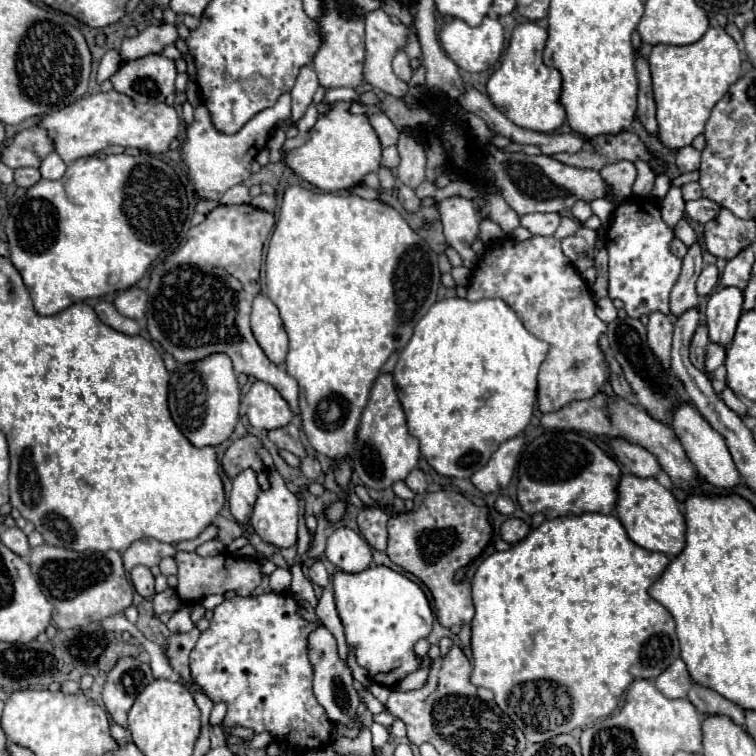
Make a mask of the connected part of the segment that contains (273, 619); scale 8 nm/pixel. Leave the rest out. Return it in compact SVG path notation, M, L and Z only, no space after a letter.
M291 594L235 596L219 604L213 620L189 656L193 682L217 704L227 704L223 726L269 732L277 742L293 750L319 750L331 744L333 722L313 696L313 668L309 668L305 636L309 624L297 616Z

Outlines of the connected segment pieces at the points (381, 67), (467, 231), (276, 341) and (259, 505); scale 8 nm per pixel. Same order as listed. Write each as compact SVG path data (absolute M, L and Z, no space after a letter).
M383 8L365 14L365 80L373 88L379 88L386 94L401 98L406 94L406 85L397 78L392 69L392 60L397 50L403 50L407 44L409 28L403 24L393 24L389 14Z
M447 198L441 200L437 206L447 244L459 252L467 268L475 268L477 256L471 244L479 238L481 216L477 216L471 200L467 198Z
M259 294L253 300L251 330L255 334L257 344L267 354L267 358L275 364L283 364L285 356L287 356L287 350L289 350L287 332L283 328L277 306L263 294Z
M269 470L269 488L261 490L253 508L251 526L269 544L289 548L297 542L299 504L277 470Z

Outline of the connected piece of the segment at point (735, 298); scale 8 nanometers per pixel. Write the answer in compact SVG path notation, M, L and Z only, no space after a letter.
M719 288L707 302L707 328L709 340L729 348L735 326L743 312L743 294L739 288Z

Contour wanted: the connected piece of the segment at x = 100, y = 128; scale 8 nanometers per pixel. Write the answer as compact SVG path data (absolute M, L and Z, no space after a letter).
M115 90L107 94L91 94L61 110L53 110L51 114L43 116L39 124L45 124L45 128L49 128L49 136L57 140L55 152L63 158L65 164L71 164L83 156L103 152L111 144L137 148L147 154L165 154L169 150L171 140L179 134L179 116L173 106L137 104L129 96L119 94Z

